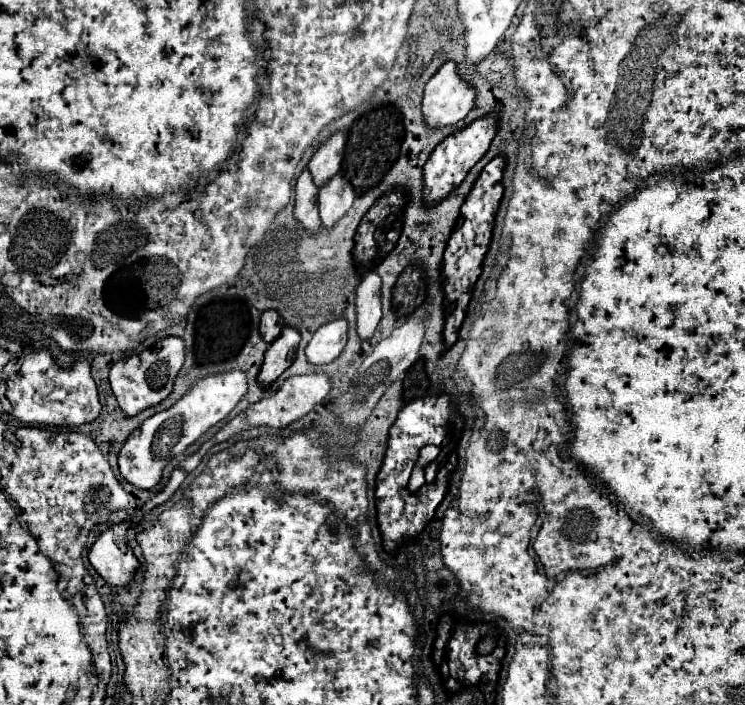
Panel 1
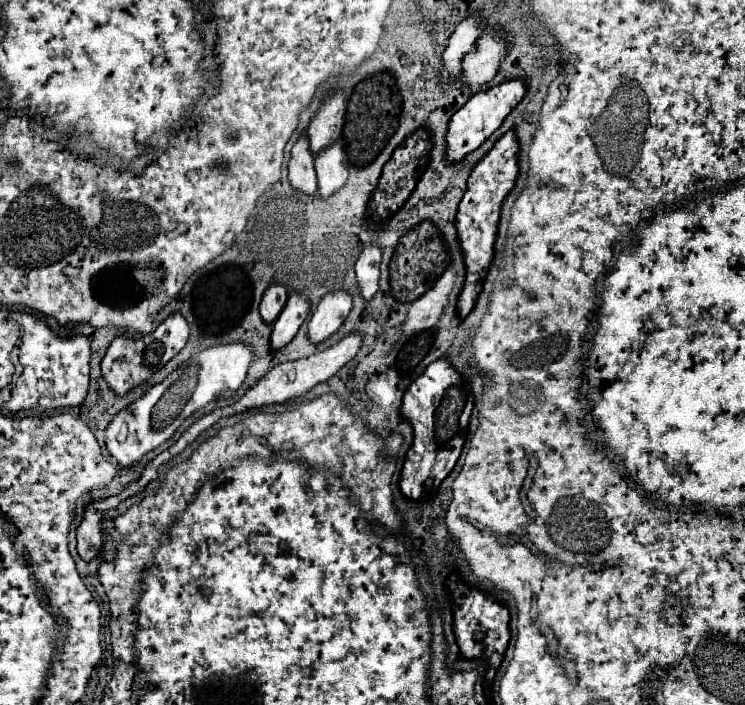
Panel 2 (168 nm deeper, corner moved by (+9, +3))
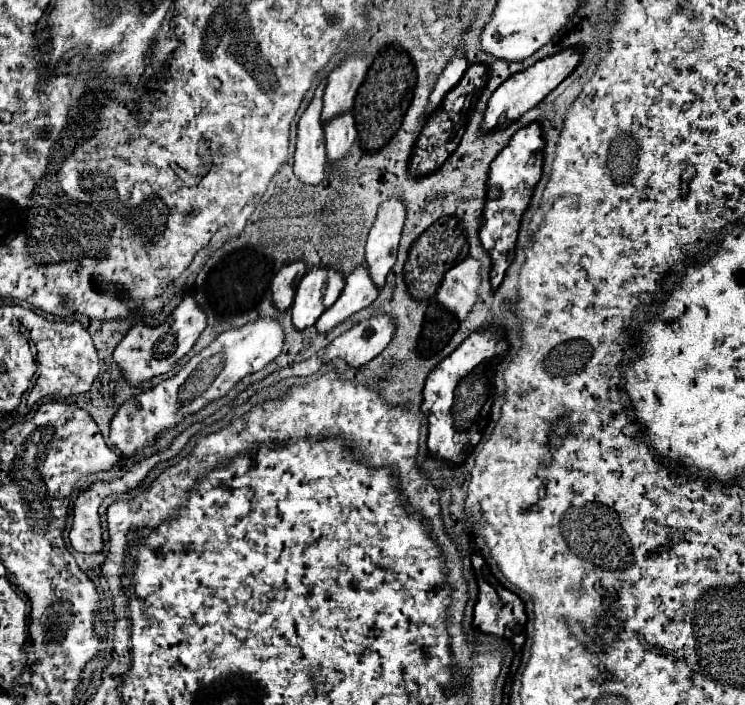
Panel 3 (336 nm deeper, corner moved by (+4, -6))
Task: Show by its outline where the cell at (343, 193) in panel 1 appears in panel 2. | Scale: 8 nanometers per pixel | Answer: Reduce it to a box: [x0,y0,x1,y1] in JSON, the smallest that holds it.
[316,142,348,198]

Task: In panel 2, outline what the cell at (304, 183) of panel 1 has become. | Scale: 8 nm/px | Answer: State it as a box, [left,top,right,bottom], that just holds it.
[288,134,318,194]

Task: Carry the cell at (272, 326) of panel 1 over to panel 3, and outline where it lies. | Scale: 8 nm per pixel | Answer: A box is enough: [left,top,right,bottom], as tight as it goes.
[271,263,307,311]

